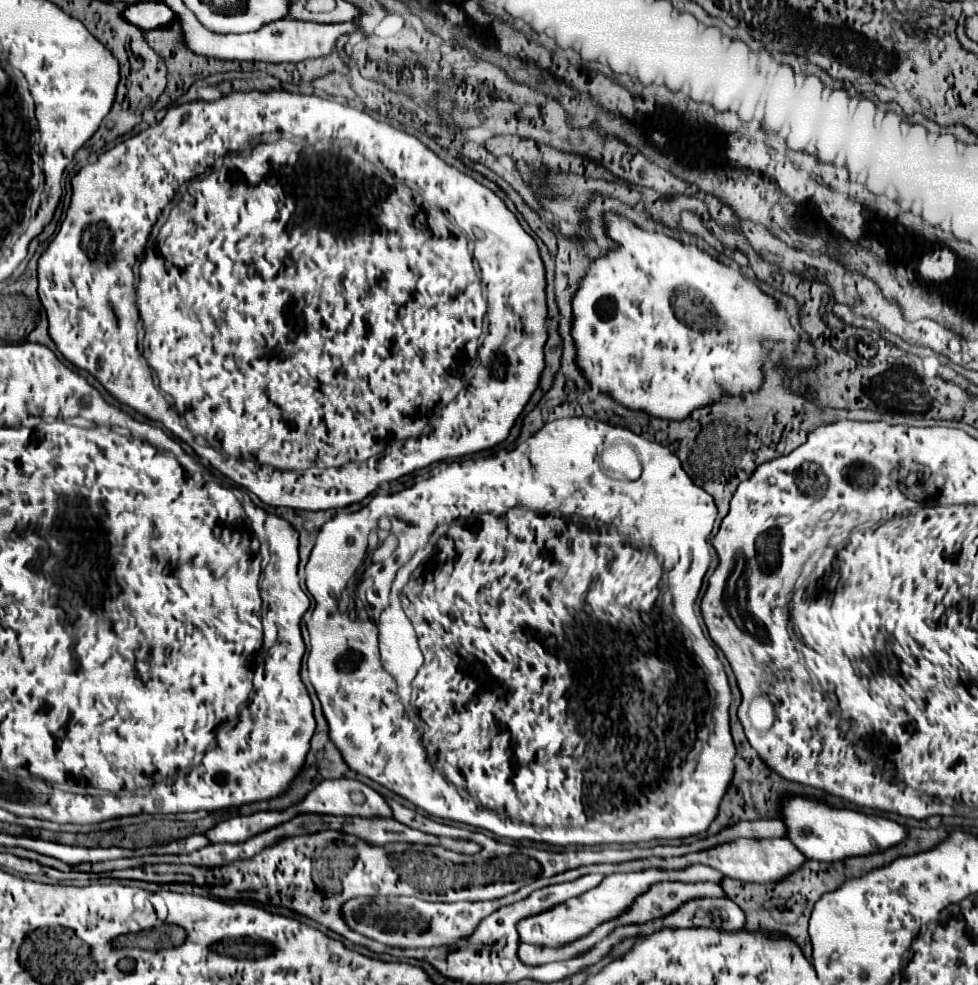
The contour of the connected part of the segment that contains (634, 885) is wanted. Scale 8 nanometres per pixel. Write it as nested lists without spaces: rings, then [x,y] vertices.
[[[691,865],[681,871],[663,871],[663,869],[645,869],[639,873],[617,873],[605,877],[595,889],[569,899],[567,903],[561,903],[549,911],[543,911],[541,915],[533,915],[525,921],[521,921],[519,935],[523,943],[531,943],[537,947],[563,947],[571,941],[577,941],[585,935],[589,935],[593,929],[597,929],[601,923],[611,921],[625,913],[633,901],[643,895],[651,885],[659,881],[683,881],[683,883],[697,883],[697,881],[711,881],[711,883],[721,883],[723,875],[711,867],[705,865]]]

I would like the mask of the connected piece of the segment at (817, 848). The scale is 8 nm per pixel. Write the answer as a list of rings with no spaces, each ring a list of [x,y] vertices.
[[[785,799],[783,821],[789,825],[789,839],[815,861],[843,861],[849,857],[861,857],[881,853],[907,837],[907,827],[875,815],[857,813],[851,809],[833,809],[825,801],[815,799]]]

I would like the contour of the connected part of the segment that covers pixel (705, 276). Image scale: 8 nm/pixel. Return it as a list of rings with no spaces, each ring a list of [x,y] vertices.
[[[613,211],[603,213],[603,219],[605,219],[605,235],[615,243],[615,247],[609,249],[609,253],[601,253],[597,259],[593,259],[587,265],[587,273],[585,273],[585,277],[583,277],[581,285],[577,287],[573,301],[571,301],[571,309],[573,309],[571,335],[573,335],[575,351],[577,351],[575,363],[591,387],[597,387],[601,393],[609,395],[613,401],[621,403],[623,407],[627,407],[631,411],[645,411],[651,417],[667,419],[667,421],[683,421],[695,409],[705,407],[705,405],[713,405],[721,397],[745,397],[747,393],[759,391],[763,385],[763,365],[771,353],[771,347],[765,347],[765,343],[769,343],[769,345],[789,343],[791,347],[797,347],[799,331],[789,323],[789,315],[783,311],[781,303],[775,297],[763,293],[759,283],[755,279],[745,277],[741,269],[723,265],[717,259],[713,259],[707,251],[703,251],[699,247],[685,245],[665,233],[645,231]]]

